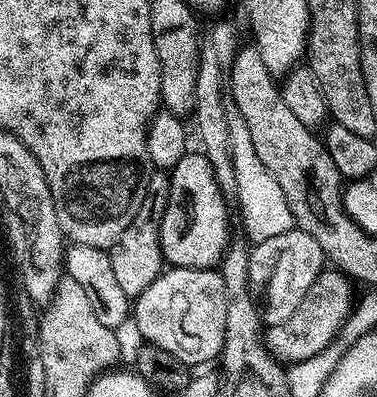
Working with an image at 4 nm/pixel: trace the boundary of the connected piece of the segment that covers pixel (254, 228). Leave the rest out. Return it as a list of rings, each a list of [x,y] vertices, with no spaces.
[[[241,114],[229,115],[229,146],[233,153],[233,168],[237,190],[235,198],[241,206],[245,231],[249,234],[250,244],[256,245],[267,241],[267,237],[279,237],[279,233],[294,230],[293,214],[287,209],[287,197],[283,197],[283,189],[279,189],[279,181],[267,170],[267,165],[259,161],[259,153],[255,153],[255,144],[251,141],[251,133],[245,125]]]

